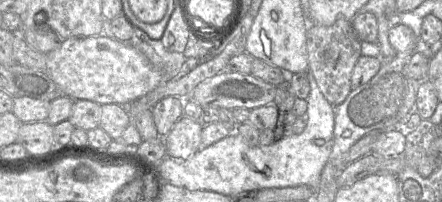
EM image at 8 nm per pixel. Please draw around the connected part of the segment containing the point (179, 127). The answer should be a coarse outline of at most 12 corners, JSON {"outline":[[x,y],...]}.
{"outline":[[183,116],[164,137],[166,155],[201,149],[203,124]]}

